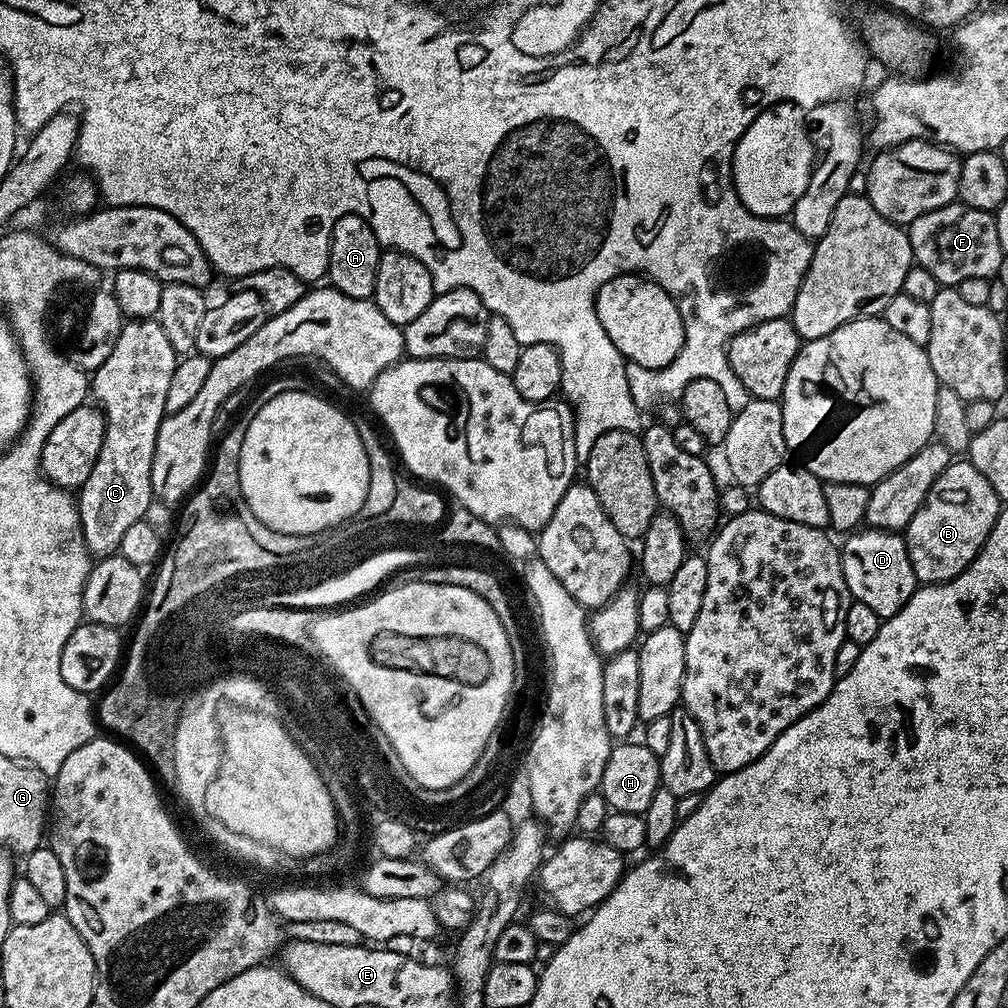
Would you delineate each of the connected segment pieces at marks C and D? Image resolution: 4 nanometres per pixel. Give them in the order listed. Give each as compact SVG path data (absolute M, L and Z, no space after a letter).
M153 318L150 320L128 320L124 325L122 334L118 334L118 342L114 345L114 350L110 353L110 358L106 358L106 362L102 362L102 366L98 366L96 371L90 376L90 396L98 405L101 412L104 413L104 421L106 422L106 434L102 438L102 450L98 450L98 462L94 462L94 470L90 470L90 478L86 478L86 482L78 490L78 507L80 510L80 532L84 536L84 545L88 548L89 553L93 557L103 558L111 556L117 551L122 542L122 537L126 534L126 530L130 530L130 526L134 526L134 522L145 519L149 514L148 507L154 504L152 495L152 463L154 462L154 446L158 438L158 430L161 422L164 421L166 406L166 389L170 387L170 378L174 374L174 366L178 359L178 354L174 350L174 346L170 346L170 338L166 338L166 330L162 330L160 321Z
M865 527L863 530L851 533L845 540L848 541L840 548L840 565L846 578L849 597L858 602L866 602L866 606L870 606L870 610L874 610L874 614L878 614L881 618L898 614L898 610L902 610L902 606L916 593L918 587L914 566L910 566L910 554L903 535L899 532L884 532L881 528Z

